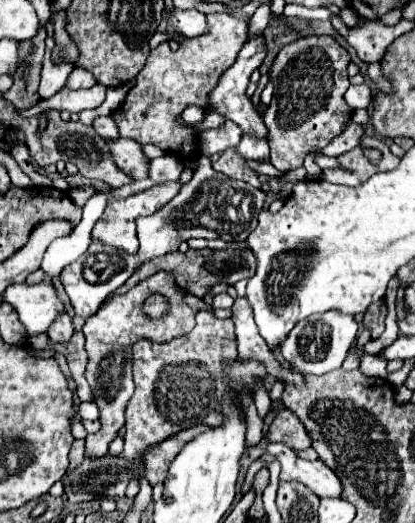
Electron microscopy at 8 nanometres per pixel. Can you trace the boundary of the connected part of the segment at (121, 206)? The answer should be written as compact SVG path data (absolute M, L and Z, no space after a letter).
M169 181L169 183L161 183L161 185L155 185L151 189L145 189L141 193L135 193L127 199L109 199L103 215L99 217L99 221L95 223L93 227L93 233L91 237L97 239L97 241L103 241L107 245L113 245L117 249L123 249L127 253L137 253L139 249L139 239L137 239L137 231L135 231L135 221L137 217L143 217L143 215L151 215L155 211L159 211L165 203L169 203L177 193L179 193L179 183L177 181Z

